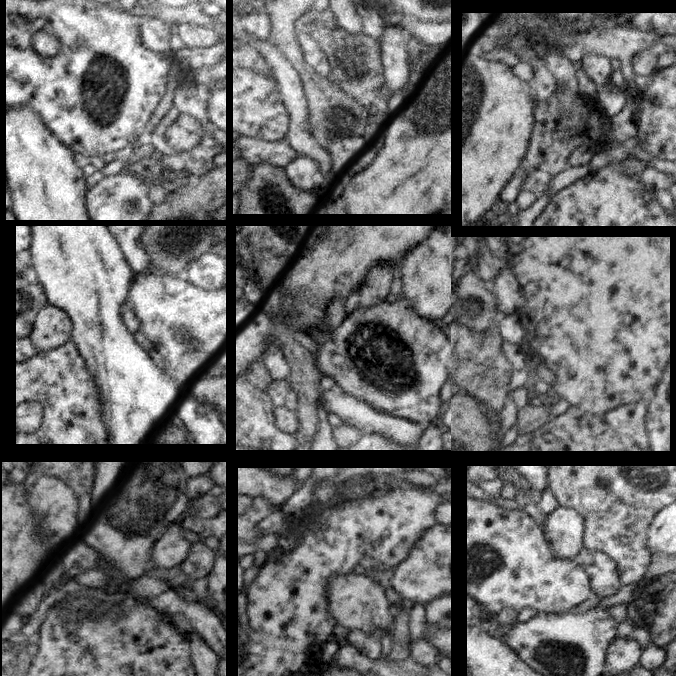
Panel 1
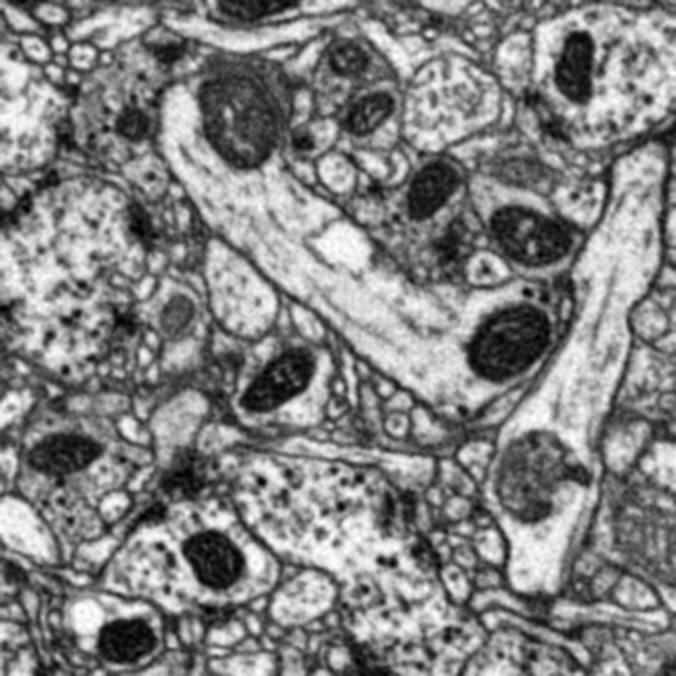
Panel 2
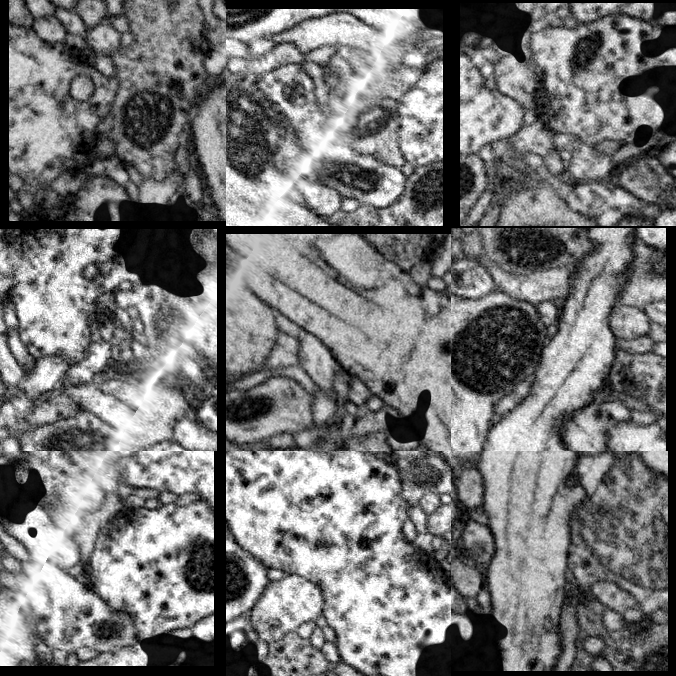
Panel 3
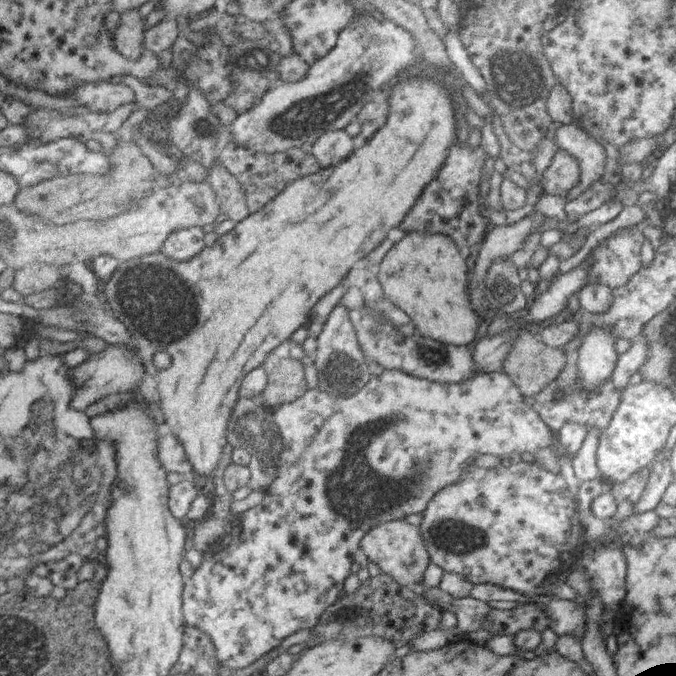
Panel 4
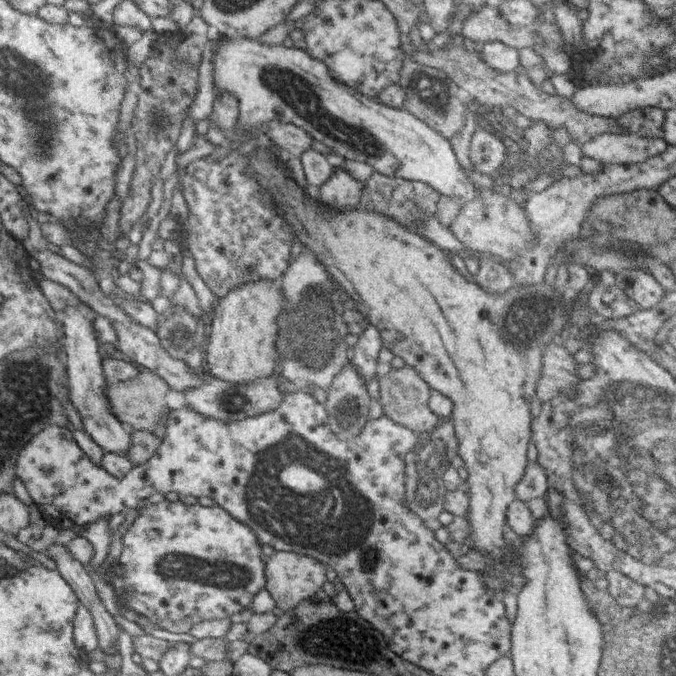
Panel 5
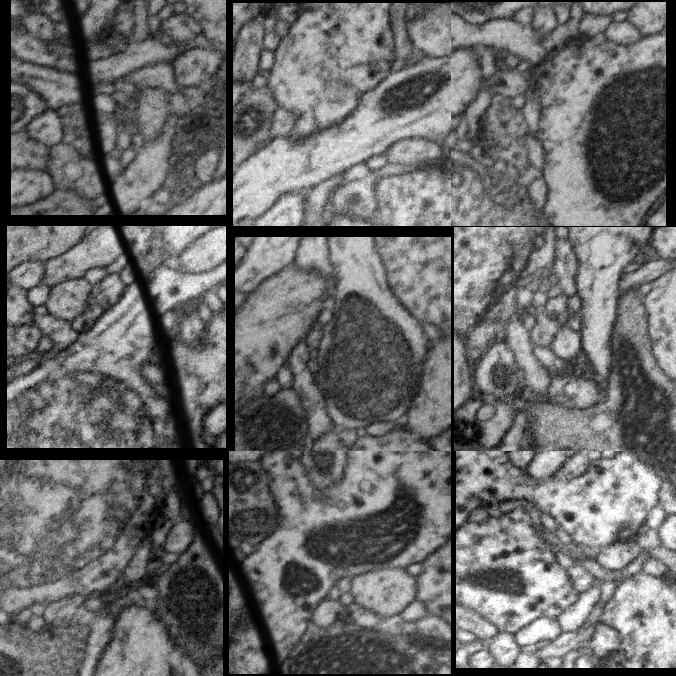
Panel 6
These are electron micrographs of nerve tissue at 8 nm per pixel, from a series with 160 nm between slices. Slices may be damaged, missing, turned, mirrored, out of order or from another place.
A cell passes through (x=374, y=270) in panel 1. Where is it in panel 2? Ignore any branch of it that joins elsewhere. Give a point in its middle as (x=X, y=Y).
(x=306, y=323)

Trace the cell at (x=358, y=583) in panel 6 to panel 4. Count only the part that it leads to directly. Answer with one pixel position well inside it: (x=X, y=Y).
(x=398, y=547)

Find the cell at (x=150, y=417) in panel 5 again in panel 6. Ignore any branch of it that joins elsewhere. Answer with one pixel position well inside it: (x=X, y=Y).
(x=646, y=419)

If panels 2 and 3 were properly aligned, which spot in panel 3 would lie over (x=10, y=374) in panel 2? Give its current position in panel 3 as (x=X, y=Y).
(x=5, y=371)

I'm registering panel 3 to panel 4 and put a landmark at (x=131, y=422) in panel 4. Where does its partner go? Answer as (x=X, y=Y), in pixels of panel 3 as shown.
(x=531, y=458)

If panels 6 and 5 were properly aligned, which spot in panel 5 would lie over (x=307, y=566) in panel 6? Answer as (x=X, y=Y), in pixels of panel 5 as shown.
(x=365, y=544)

